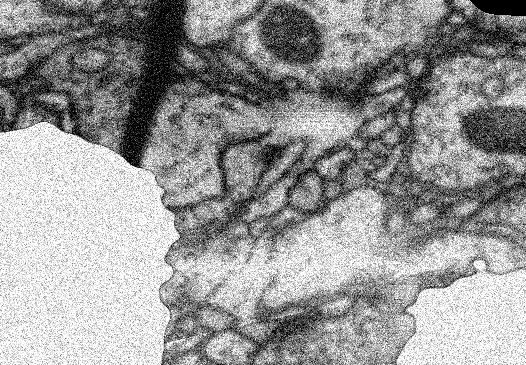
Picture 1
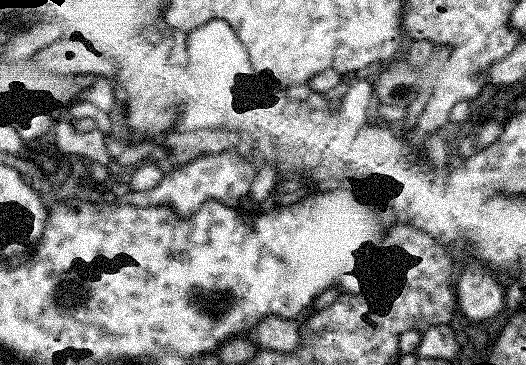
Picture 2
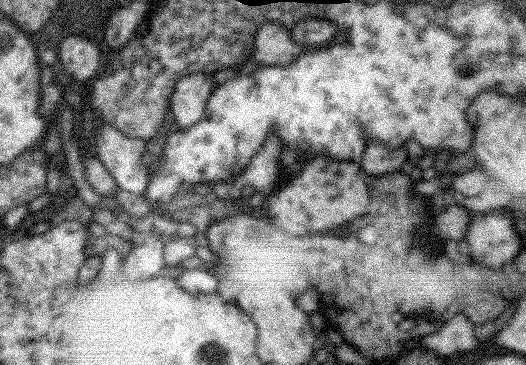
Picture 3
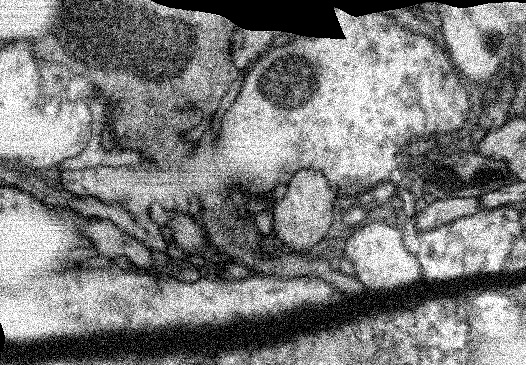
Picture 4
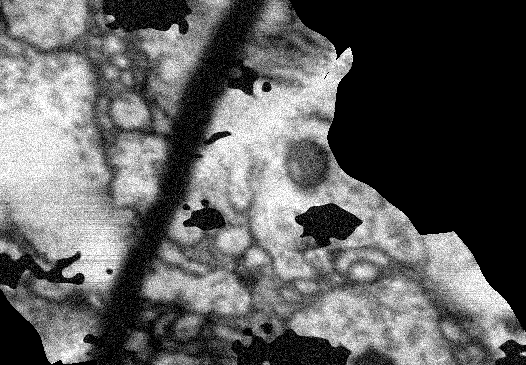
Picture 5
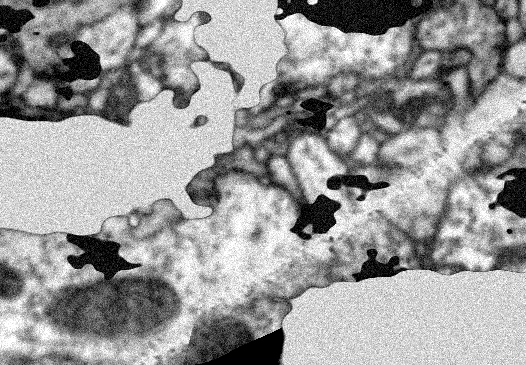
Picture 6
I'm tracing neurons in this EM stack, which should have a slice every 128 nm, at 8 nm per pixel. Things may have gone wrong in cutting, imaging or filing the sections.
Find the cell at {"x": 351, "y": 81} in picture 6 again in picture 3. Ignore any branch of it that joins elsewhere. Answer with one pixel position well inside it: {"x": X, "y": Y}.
{"x": 194, "y": 282}

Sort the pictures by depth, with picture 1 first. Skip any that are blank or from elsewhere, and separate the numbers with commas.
1, 5, 3, 2, 6, 4

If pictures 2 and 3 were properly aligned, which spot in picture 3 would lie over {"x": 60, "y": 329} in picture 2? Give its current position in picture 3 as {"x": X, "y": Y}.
{"x": 480, "y": 35}

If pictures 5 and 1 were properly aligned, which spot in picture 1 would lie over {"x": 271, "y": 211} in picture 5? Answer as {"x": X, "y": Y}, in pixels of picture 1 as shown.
{"x": 324, "y": 95}

